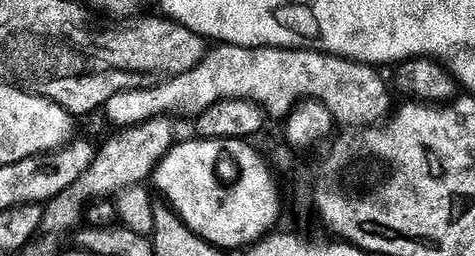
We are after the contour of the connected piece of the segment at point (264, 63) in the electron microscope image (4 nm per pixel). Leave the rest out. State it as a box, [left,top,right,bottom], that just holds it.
[104,44,392,129]

